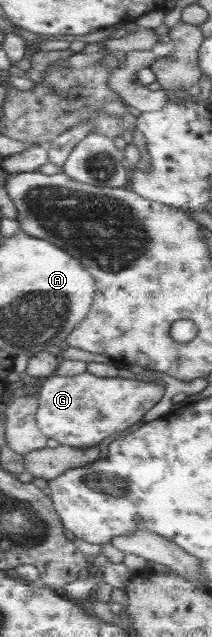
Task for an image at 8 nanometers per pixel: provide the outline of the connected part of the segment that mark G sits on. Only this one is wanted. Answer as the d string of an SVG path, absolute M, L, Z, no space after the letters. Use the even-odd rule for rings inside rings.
M89 372L74 376L53 375L47 378L37 396L38 408L36 423L43 435L55 439L60 445L71 447L91 447L97 445L115 433L123 433L137 421L144 419L146 413L159 402L165 391L165 382L147 382L142 380L124 379L119 376L99 377Z

